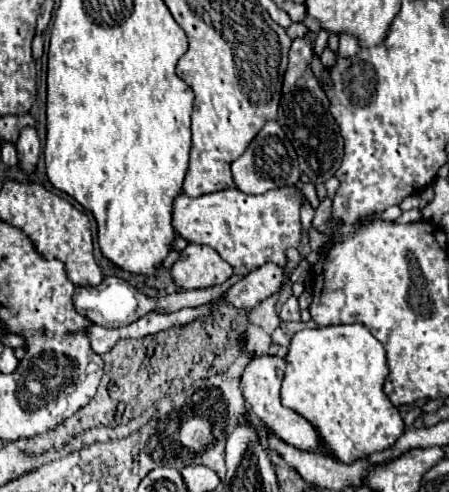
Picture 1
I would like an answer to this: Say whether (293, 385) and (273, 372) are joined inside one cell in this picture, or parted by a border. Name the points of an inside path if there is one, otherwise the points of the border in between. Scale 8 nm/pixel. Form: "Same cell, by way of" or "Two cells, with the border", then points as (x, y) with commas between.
Two cells, with the border (285, 359), (286, 368), (280, 391), (281, 404), (297, 412), (299, 416), (302, 416), (309, 424), (312, 424), (312, 427), (319, 434), (322, 453)

